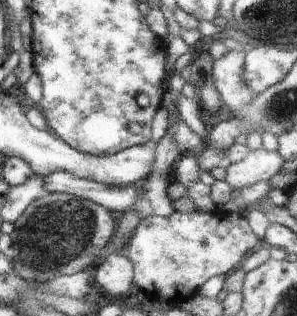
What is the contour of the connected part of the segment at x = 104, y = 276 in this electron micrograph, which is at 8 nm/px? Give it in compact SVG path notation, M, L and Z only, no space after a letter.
M125 252L110 253L94 266L95 281L114 300L127 298L134 283L133 264Z

